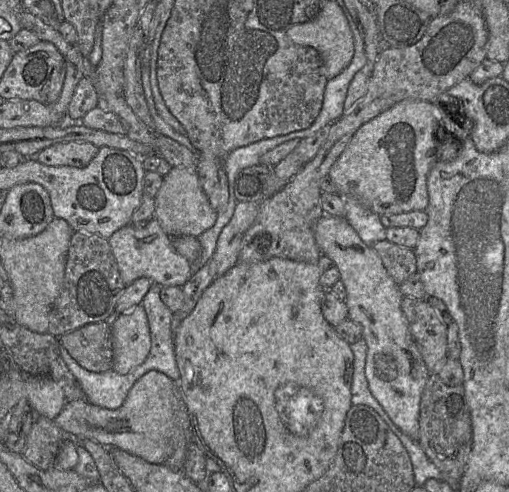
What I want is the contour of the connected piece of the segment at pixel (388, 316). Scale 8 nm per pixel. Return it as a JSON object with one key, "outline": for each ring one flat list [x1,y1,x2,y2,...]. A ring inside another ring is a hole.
{"outline":[[323,214,314,229,315,242,323,256,331,259,346,289,348,318,362,328,367,344,365,375,369,390,393,423,419,443,420,401,430,377,413,341,409,324,401,310,399,286,386,271,380,256,366,245,343,216]]}

